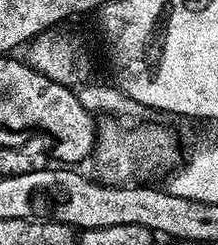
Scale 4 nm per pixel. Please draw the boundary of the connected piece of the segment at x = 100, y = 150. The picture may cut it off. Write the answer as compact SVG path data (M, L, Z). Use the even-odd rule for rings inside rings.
M105 116L100 119L97 127L97 144L95 147L95 159L99 165L105 169L104 177L113 184L125 184L130 181L132 174L138 174L138 179L149 180L152 174L157 174L160 170L172 171L174 167L182 161L183 154L177 151L177 138L165 126L156 126L149 122L146 126L137 126L141 124L126 124L122 119L116 116Z

